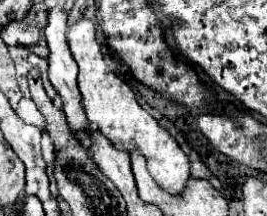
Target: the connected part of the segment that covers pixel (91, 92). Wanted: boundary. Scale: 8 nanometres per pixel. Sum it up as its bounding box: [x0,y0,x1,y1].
[67,18,191,194]

